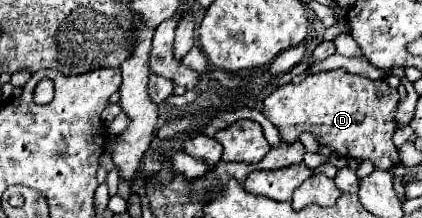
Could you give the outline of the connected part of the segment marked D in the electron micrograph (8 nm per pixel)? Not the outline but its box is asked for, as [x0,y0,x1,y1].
[264,69,400,171]

